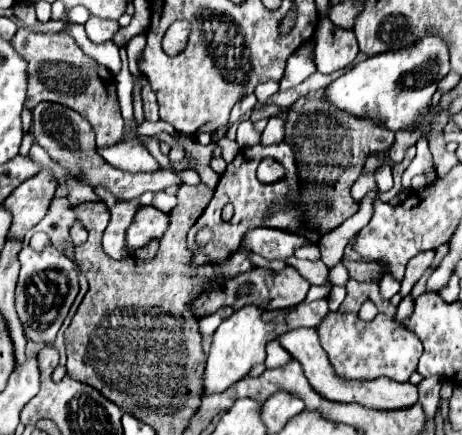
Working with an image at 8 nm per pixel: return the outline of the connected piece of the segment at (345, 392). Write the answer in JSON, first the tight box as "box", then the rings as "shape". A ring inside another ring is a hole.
{"box":[281,328,417,410],"shape":[[[297,328],[297,330],[289,330],[281,336],[281,344],[283,348],[301,362],[305,376],[309,380],[309,384],[321,394],[327,396],[327,400],[333,402],[359,402],[367,408],[377,408],[377,410],[397,410],[397,408],[407,408],[411,404],[417,402],[417,386],[409,384],[409,382],[393,382],[389,378],[373,378],[373,380],[347,380],[335,374],[335,368],[331,366],[327,352],[323,350],[321,342],[319,342],[319,334],[317,328]]]}

